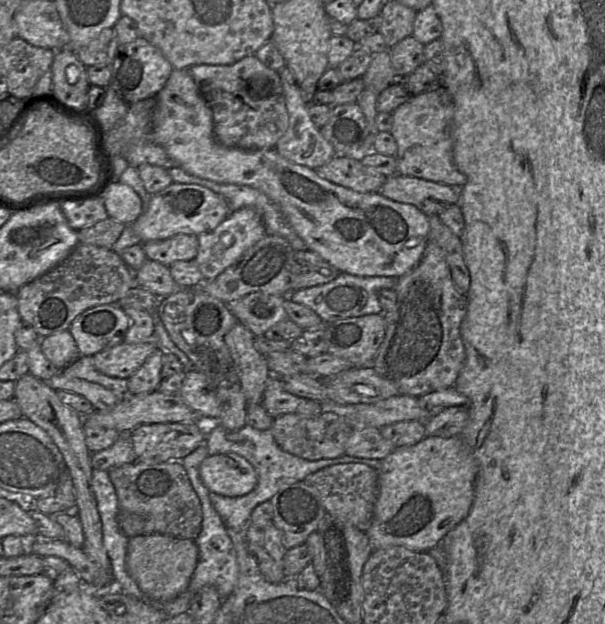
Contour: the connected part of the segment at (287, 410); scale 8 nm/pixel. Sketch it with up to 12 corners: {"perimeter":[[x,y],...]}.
{"perimeter":[[271,375],[262,404],[274,419],[284,414],[316,417],[320,402],[285,390]]}

